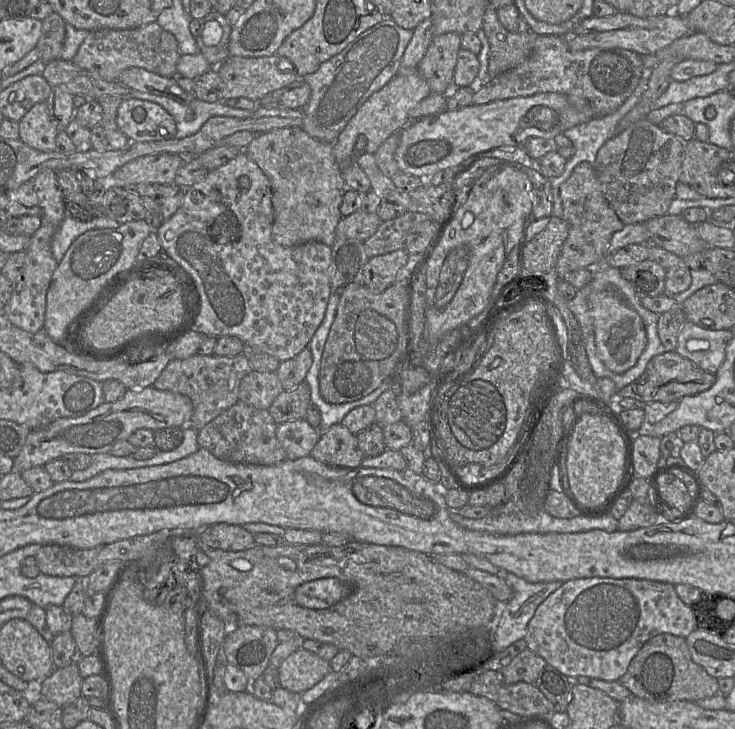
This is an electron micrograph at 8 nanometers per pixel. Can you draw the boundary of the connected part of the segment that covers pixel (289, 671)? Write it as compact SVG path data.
M302 648L296 650L277 669L280 687L295 694L309 690L330 671L329 662Z

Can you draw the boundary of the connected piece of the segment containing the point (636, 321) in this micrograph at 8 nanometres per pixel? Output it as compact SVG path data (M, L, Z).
M612 291L592 292L588 296L587 310L593 318L593 332L598 357L614 373L623 373L637 362L647 339L640 316Z

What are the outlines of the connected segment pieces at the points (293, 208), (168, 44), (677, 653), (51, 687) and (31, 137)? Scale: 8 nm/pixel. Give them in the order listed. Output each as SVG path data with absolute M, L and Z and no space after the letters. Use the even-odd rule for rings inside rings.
M292 126L255 134L243 152L260 167L270 181L274 213L273 241L283 247L294 247L310 241L333 245L337 224L343 217L340 206L347 186L332 145L310 136L300 127Z
M153 22L137 28L90 31L72 62L107 81L117 81L123 70L133 67L164 77L177 76L177 63L180 57L175 36Z
M659 634L648 640L618 682L633 696L651 702L697 701L719 693L718 679L693 662L686 639L672 634Z
M76 663L56 667L40 682L40 693L44 699L54 702L58 706L65 706L82 696L82 681L83 677Z
M45 102L35 104L18 124L21 142L36 150L56 152L59 128Z

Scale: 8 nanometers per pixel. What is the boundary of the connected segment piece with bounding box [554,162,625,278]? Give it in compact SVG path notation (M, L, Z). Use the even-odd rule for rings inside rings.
M581 162L573 169L569 178L560 185L560 199L562 218L569 225L569 233L554 269L558 278L580 269L592 270L603 263L609 254L613 234L625 226L607 202L592 163Z

